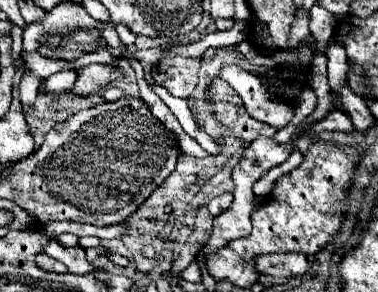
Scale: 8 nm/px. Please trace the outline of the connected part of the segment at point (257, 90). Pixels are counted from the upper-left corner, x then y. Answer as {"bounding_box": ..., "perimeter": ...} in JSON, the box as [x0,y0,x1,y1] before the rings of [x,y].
{"bounding_box":[220,65,292,129],"perimeter":[[[224,65],[220,69],[220,79],[224,79],[242,97],[244,109],[254,119],[278,129],[286,127],[292,119],[292,107],[286,101],[272,99],[272,95],[256,75],[246,73],[238,65]]]}

